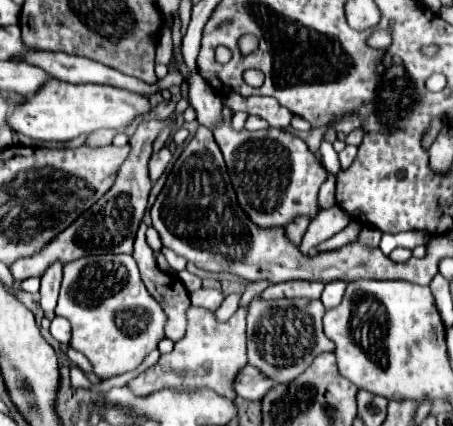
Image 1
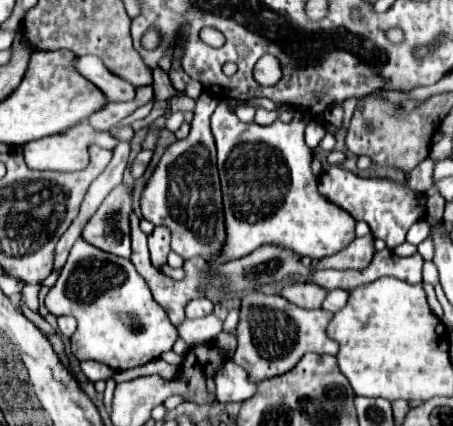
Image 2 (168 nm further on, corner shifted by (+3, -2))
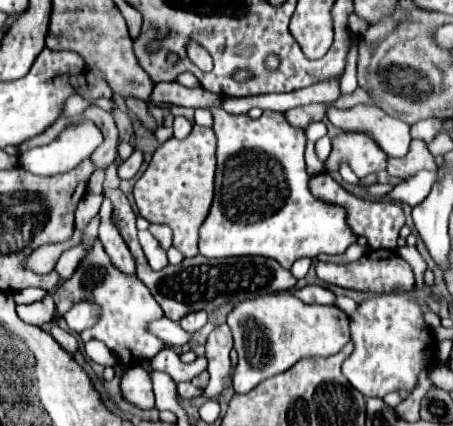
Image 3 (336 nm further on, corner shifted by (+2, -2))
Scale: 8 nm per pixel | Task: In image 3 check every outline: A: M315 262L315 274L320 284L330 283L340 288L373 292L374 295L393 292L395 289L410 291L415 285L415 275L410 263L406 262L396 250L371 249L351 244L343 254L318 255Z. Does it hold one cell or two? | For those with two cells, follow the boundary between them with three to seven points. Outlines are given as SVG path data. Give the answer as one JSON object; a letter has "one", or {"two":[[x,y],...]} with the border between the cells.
{"A":{"two":[[368,250],[359,259],[350,263],[318,260]]}}

